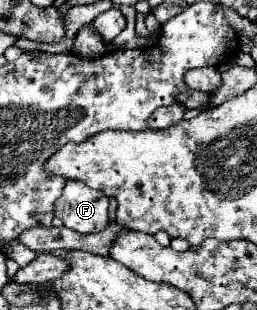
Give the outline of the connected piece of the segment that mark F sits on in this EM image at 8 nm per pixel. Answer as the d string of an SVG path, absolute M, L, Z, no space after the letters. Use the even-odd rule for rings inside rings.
M67 180L63 194L55 202L55 216L75 232L99 232L109 224L109 198L79 180Z

